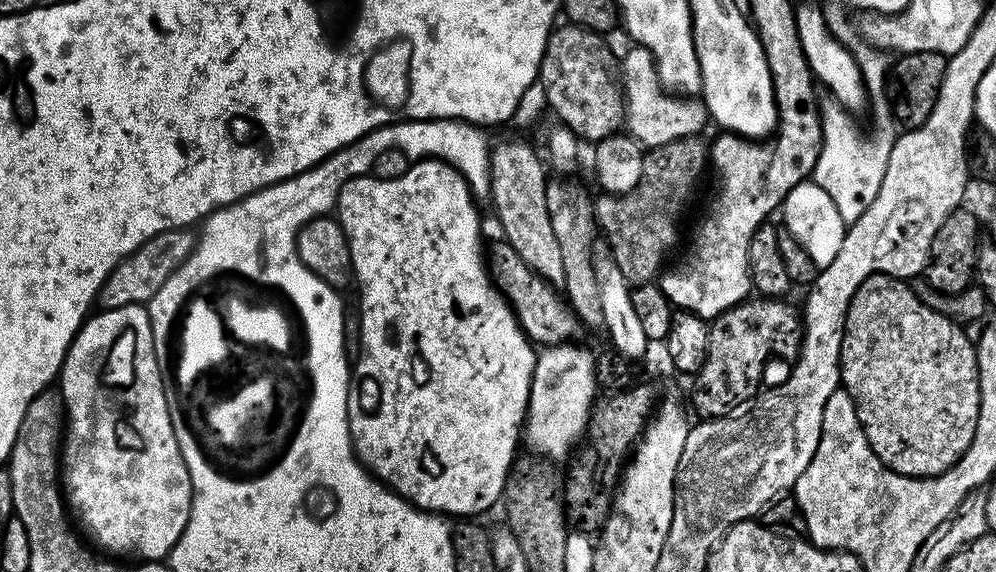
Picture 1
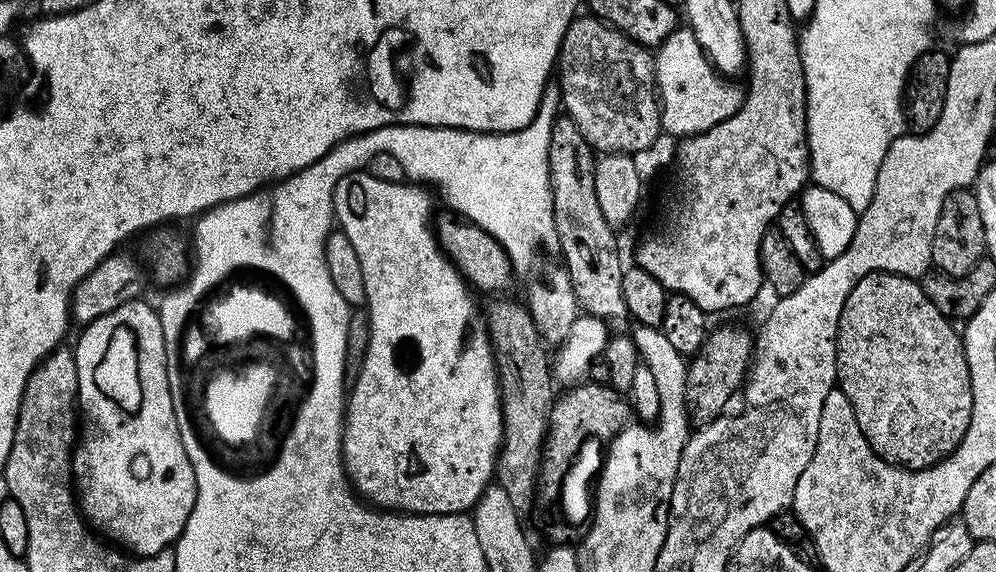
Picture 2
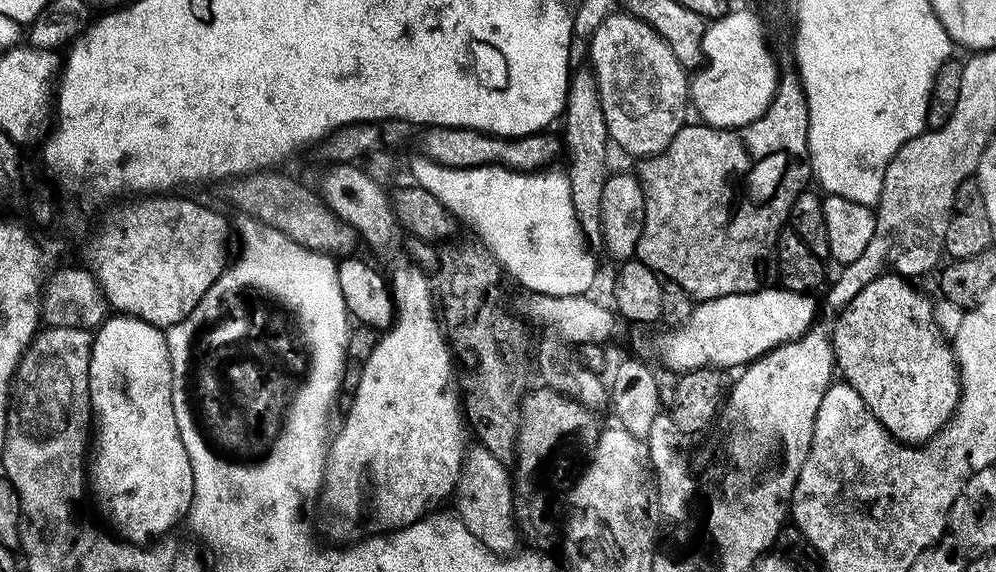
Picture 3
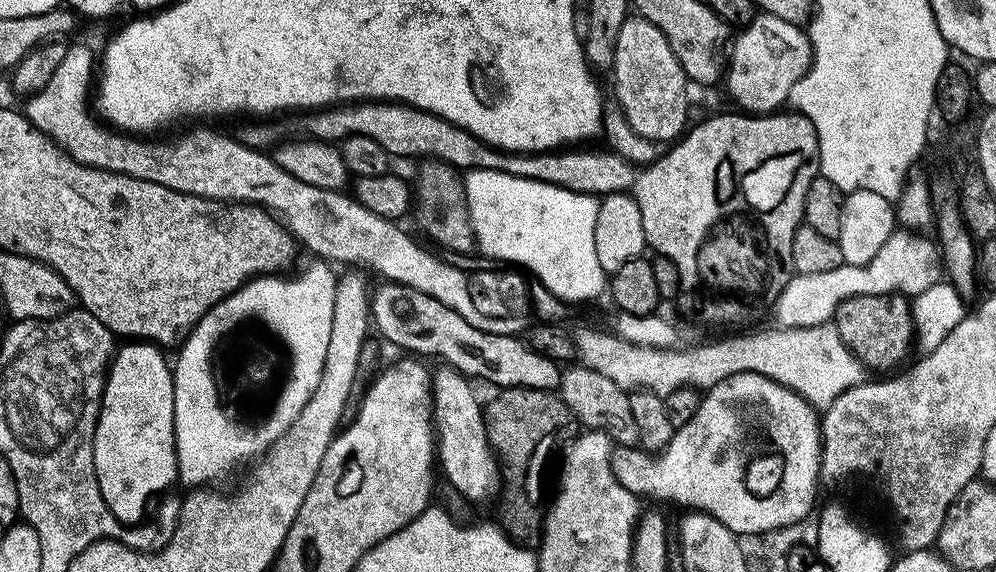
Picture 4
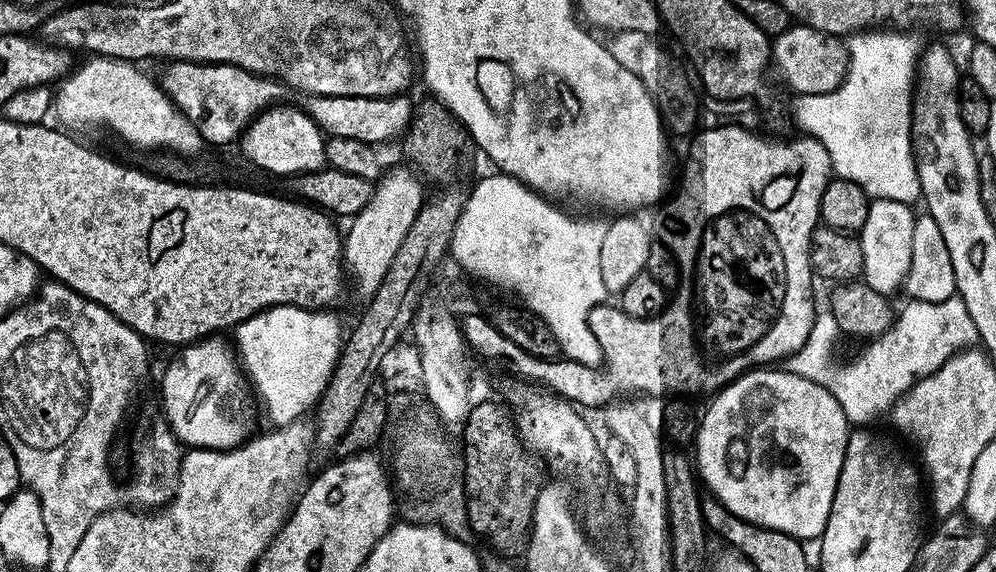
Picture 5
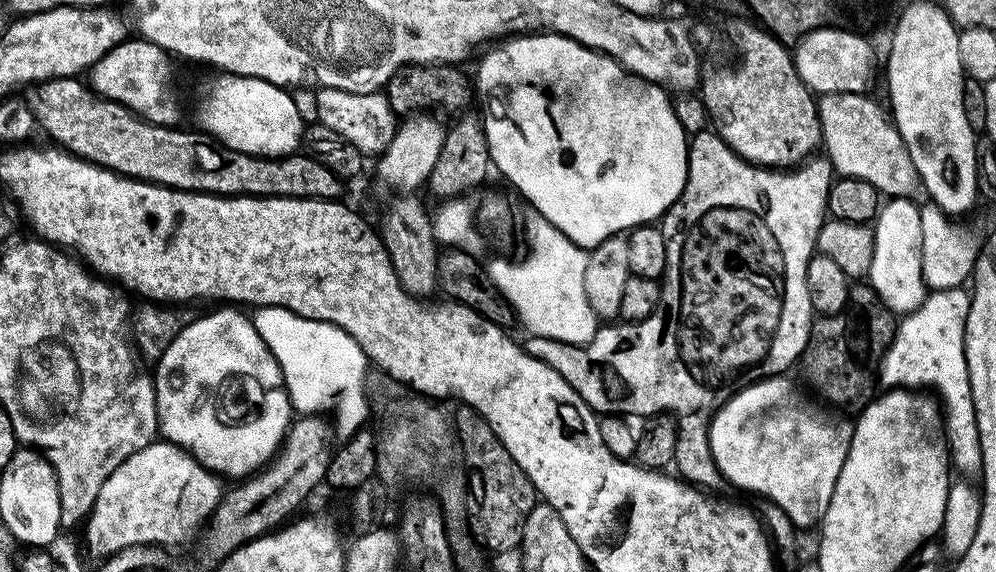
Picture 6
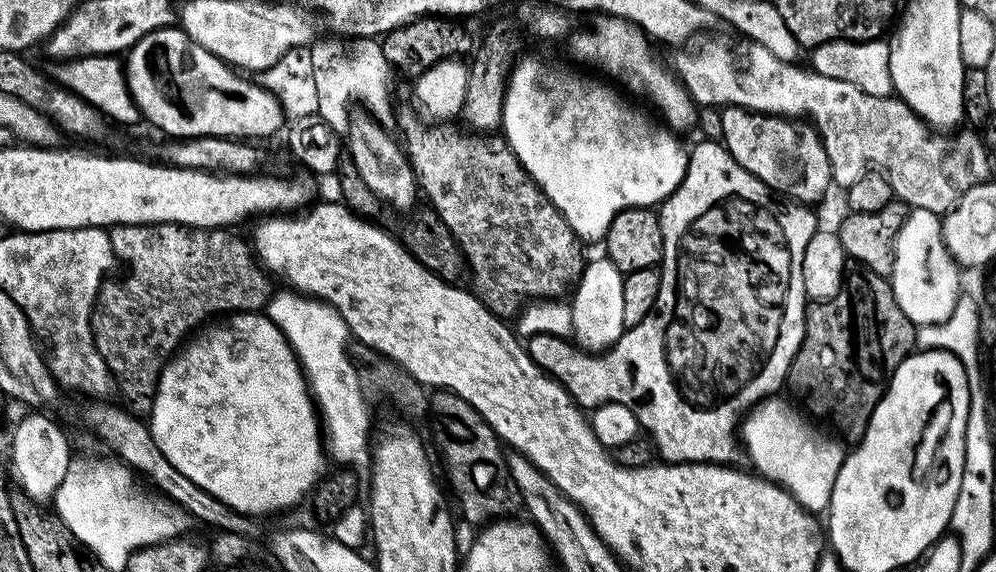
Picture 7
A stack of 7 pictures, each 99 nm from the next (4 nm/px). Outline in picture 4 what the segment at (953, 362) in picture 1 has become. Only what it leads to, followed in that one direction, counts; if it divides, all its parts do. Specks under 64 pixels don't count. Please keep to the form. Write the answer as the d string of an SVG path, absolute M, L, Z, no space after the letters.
M884 293L848 297L837 306L834 323L845 346L869 369L902 363L908 356L908 347L914 344L912 306L907 296Z

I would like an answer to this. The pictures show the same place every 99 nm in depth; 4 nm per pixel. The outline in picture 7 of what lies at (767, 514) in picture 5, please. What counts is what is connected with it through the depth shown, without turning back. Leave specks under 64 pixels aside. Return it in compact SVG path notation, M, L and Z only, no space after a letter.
M780 399L761 400L745 415L739 425L738 436L744 439L744 448L752 459L751 467L759 475L786 489L804 511L823 513L832 497L838 470L844 465L845 449L840 449L818 429L811 428L800 417L799 407L791 408L786 401Z

